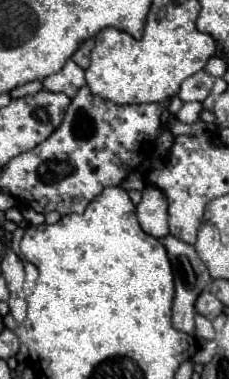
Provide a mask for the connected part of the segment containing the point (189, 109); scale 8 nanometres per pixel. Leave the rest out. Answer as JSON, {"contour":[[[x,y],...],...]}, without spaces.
{"contour":[[[185,102],[175,116],[185,124],[193,124],[199,118],[199,112],[201,112],[201,102]]]}

